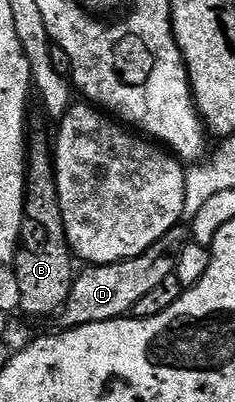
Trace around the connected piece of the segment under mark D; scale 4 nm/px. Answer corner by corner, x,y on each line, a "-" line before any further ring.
176,226
167,231
145,254
137,258
129,258
116,264
96,264
88,267
87,272
80,271
76,275
69,298
63,303
57,320
63,323
64,329
80,328
93,322
117,320
134,313
137,302
141,302
144,294
150,294
165,278
175,274
175,267
181,258
181,250
189,242
188,229

